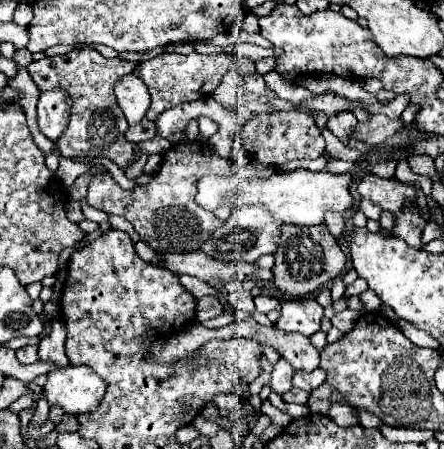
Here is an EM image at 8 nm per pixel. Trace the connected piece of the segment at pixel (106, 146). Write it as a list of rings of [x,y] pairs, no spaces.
[[[87,47],[81,51],[69,51],[65,55],[55,55],[55,57],[43,57],[39,61],[33,61],[27,71],[33,77],[35,85],[43,93],[43,89],[65,89],[69,97],[73,99],[73,111],[69,117],[69,127],[61,137],[57,139],[57,149],[61,151],[63,157],[109,157],[113,159],[121,169],[125,169],[129,163],[135,161],[133,155],[133,143],[125,139],[127,131],[127,121],[117,107],[115,99],[115,83],[123,75],[133,72],[136,63],[133,61],[123,61],[119,57],[107,59],[103,57],[97,49]]]

